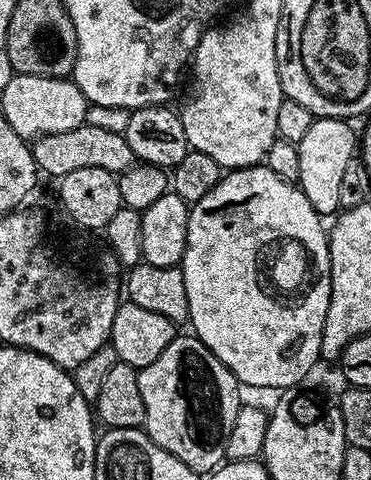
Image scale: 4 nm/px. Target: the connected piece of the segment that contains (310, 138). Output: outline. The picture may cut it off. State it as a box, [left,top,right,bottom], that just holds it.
[296,116,355,218]

